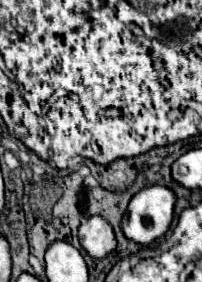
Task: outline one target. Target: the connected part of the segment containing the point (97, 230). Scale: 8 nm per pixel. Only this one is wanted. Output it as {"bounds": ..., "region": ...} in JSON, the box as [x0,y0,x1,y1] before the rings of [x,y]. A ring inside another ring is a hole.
{"bounds":[78,215,116,259],"region":[[[100,215],[86,217],[80,223],[78,239],[80,239],[82,249],[94,259],[102,259],[102,257],[106,257],[108,253],[112,253],[116,249],[114,231]]]}

